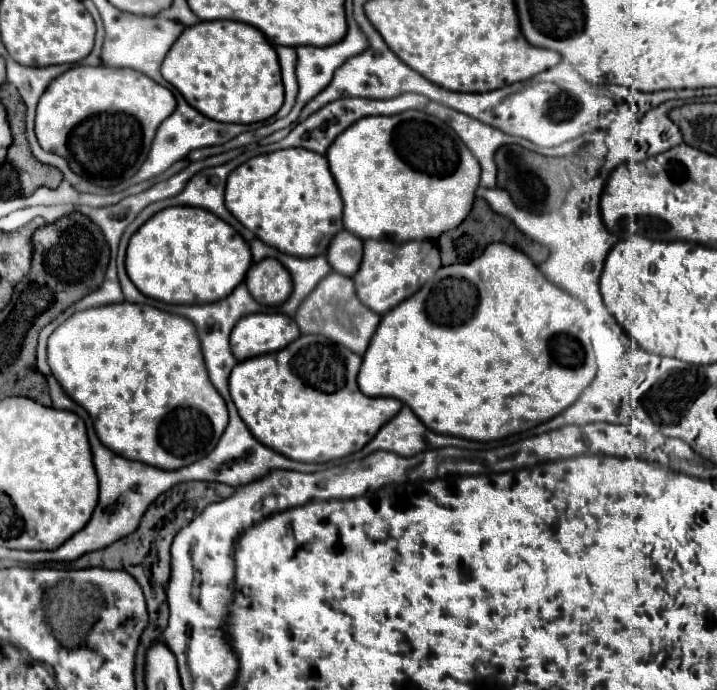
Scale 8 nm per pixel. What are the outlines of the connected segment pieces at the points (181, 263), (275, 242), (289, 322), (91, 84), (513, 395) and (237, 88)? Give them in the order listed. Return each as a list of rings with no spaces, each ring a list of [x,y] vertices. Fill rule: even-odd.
[[[172,206],[154,214],[130,238],[126,270],[148,298],[174,304],[208,304],[228,296],[252,264],[248,242],[224,220],[194,206]]]
[[[306,148],[276,150],[270,154],[250,158],[242,166],[238,166],[228,176],[226,208],[256,238],[260,238],[264,244],[268,244],[280,252],[286,252],[290,256],[308,258],[308,256],[324,254],[330,244],[330,238],[336,232],[344,230],[344,226],[342,226],[342,198],[340,198],[338,186],[330,174],[330,170],[328,170],[328,162],[324,156],[318,156],[316,152],[310,152]]]
[[[250,314],[238,320],[230,334],[230,348],[238,360],[278,352],[300,336],[296,322],[282,314]]]
[[[74,66],[54,78],[42,94],[36,110],[36,138],[46,152],[54,152],[66,158],[76,174],[98,180],[102,186],[114,186],[120,180],[136,174],[136,170],[142,166],[142,160],[146,160],[150,152],[150,142],[156,134],[156,128],[174,112],[174,108],[174,94],[138,70],[110,66]]]
[[[490,244],[486,246],[486,252],[478,256],[478,260],[472,260],[468,264],[442,266],[414,296],[410,296],[408,300],[404,300],[402,304],[398,304],[396,308],[392,308],[382,316],[380,326],[374,332],[370,346],[364,354],[364,362],[358,374],[358,386],[366,396],[390,396],[408,404],[410,410],[432,432],[450,434],[466,440],[478,440],[478,442],[501,440],[554,418],[556,414],[572,406],[582,394],[582,390],[592,382],[592,378],[596,376],[596,360],[594,360],[594,351],[592,352],[594,349],[592,316],[594,312],[590,312],[590,308],[586,308],[578,298],[570,296],[566,290],[548,282],[524,252],[506,244]]]
[[[214,20],[188,26],[182,36],[174,42],[168,56],[162,62],[162,76],[170,82],[192,108],[198,108],[204,116],[218,122],[232,124],[252,124],[274,116],[284,102],[284,86],[280,78],[280,66],[274,46],[258,32],[258,28],[234,22],[234,20]]]

